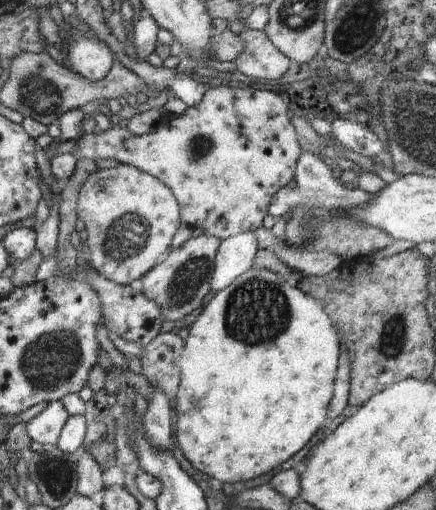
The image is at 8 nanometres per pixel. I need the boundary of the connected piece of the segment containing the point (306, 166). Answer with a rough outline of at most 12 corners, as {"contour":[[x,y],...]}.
{"contour":[[302,150],[295,188],[281,188],[268,214],[290,208],[340,209],[373,198],[344,188],[327,161]]}

